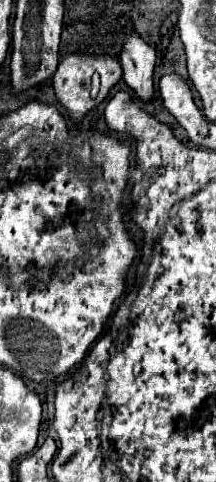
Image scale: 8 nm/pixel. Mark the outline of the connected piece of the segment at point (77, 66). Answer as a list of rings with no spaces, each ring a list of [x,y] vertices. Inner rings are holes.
[[[68,54],[62,58],[56,74],[52,76],[52,86],[54,86],[54,94],[56,94],[56,100],[68,110],[70,114],[70,120],[74,124],[80,124],[84,120],[84,116],[94,110],[102,100],[106,100],[106,96],[110,94],[110,90],[120,82],[122,78],[122,66],[110,58],[110,56],[84,56],[84,54]],[[98,72],[100,74],[100,80],[102,80],[102,86],[100,86],[100,94],[96,100],[90,98],[90,92],[88,92],[88,84],[90,84],[90,78],[92,74]]]

